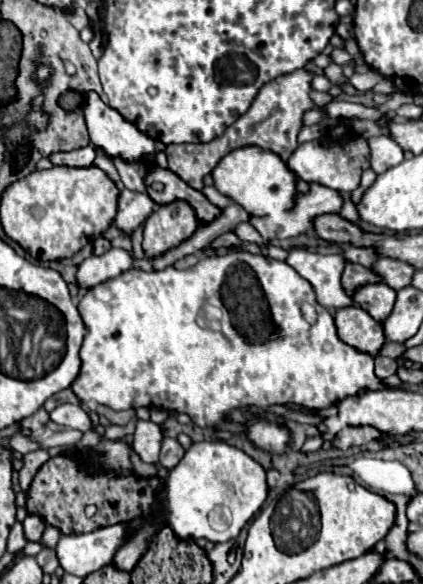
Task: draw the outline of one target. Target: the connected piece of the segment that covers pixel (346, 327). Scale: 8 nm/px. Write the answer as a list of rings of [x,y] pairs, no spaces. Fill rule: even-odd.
[[[342,307],[334,313],[338,337],[358,351],[378,355],[384,345],[382,323],[360,307]]]

